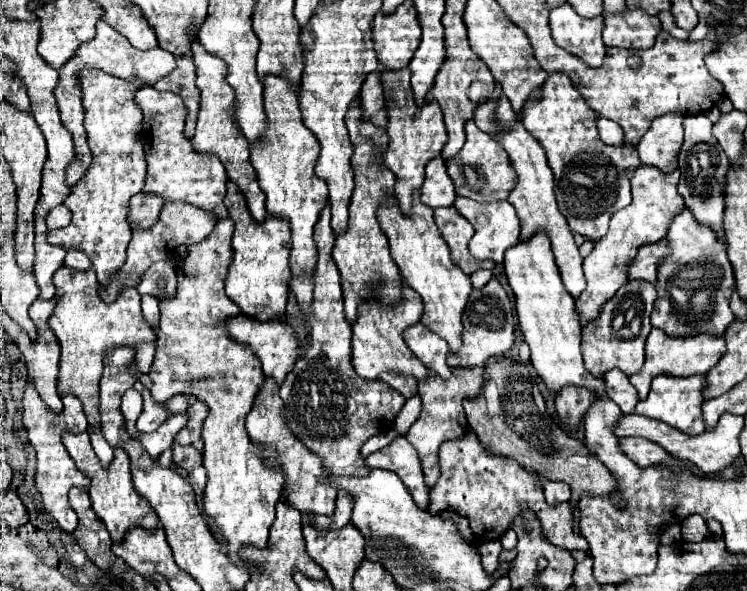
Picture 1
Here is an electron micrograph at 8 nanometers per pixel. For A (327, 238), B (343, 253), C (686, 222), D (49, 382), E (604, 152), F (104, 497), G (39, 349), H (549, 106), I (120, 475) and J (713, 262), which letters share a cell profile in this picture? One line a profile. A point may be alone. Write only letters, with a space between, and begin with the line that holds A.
A
B
C J
D G
E H
F I

